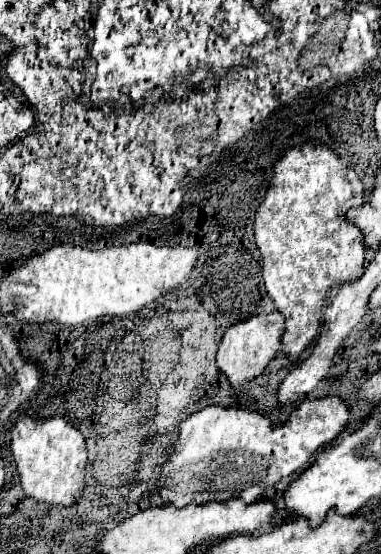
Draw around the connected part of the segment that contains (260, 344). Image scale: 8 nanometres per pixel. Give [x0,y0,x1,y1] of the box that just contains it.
[217,313,285,387]

